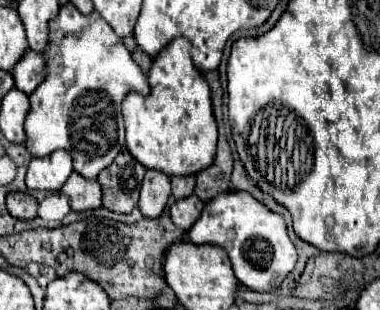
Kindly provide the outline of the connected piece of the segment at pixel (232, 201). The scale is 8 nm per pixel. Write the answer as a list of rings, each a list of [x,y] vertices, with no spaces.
[[[228,191],[212,199],[188,231],[188,239],[196,245],[212,243],[222,247],[232,261],[238,281],[252,291],[272,291],[280,287],[296,265],[296,247],[286,233],[284,217],[272,213],[244,191]]]

